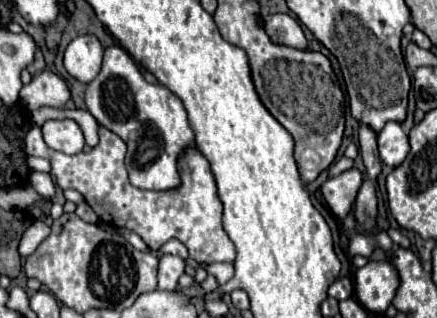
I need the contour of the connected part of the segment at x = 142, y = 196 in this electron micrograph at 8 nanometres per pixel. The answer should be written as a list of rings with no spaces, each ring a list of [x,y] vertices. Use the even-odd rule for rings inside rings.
[[[32,127],[24,137],[24,151],[34,157],[44,157],[50,161],[50,177],[56,179],[60,189],[76,189],[84,195],[84,201],[94,209],[100,221],[108,225],[116,225],[120,229],[134,231],[142,237],[142,241],[154,251],[160,249],[166,241],[176,237],[182,241],[190,257],[194,261],[228,261],[232,263],[236,257],[236,247],[222,227],[222,203],[216,193],[216,181],[210,171],[210,163],[196,149],[188,147],[186,157],[190,165],[190,173],[182,175],[182,181],[176,189],[166,191],[144,191],[134,187],[128,181],[128,171],[124,165],[126,145],[116,137],[116,133],[108,133],[108,129],[98,127],[100,141],[90,151],[82,151],[78,155],[66,155],[50,149],[40,133],[40,127]]]

